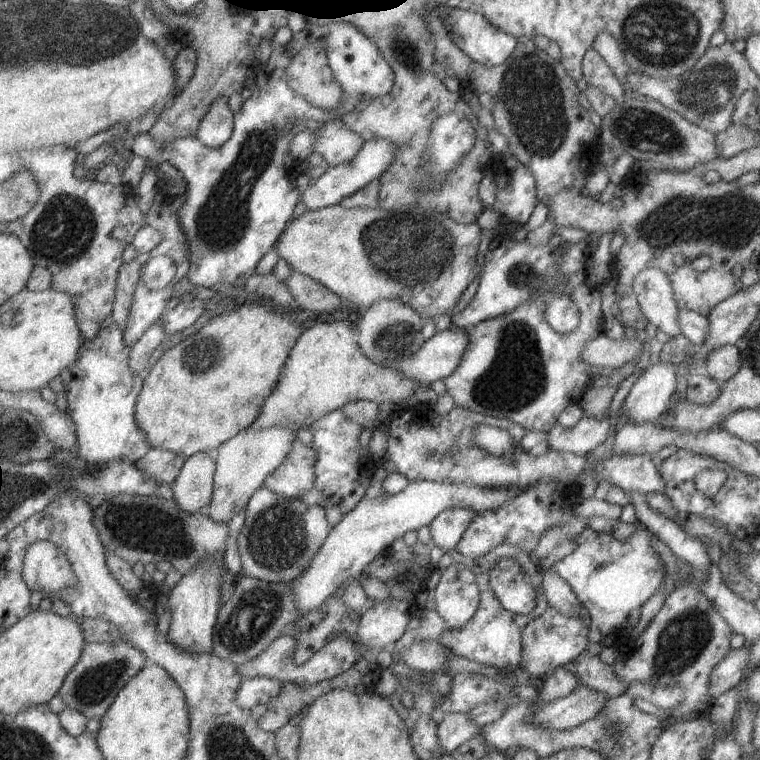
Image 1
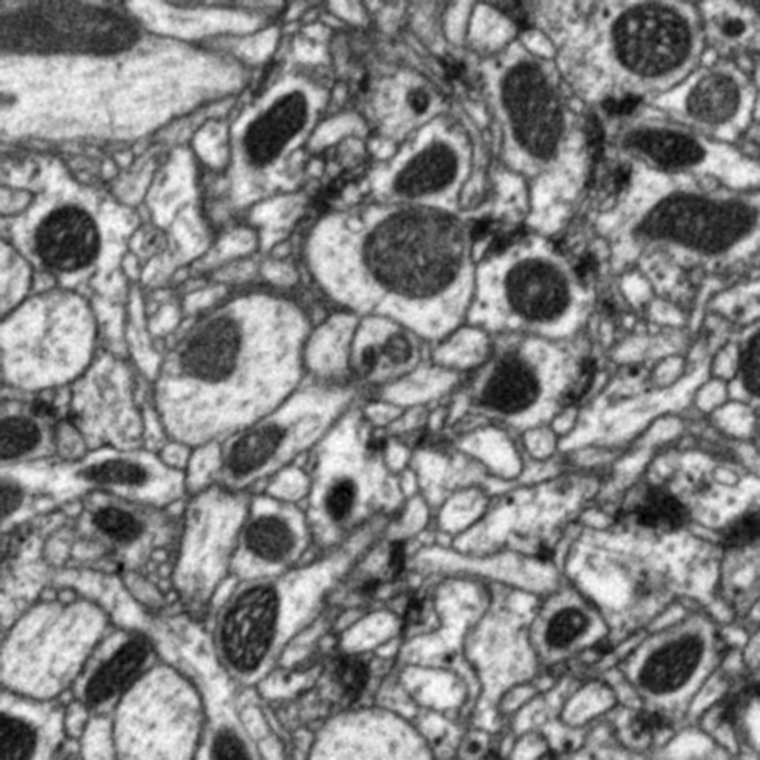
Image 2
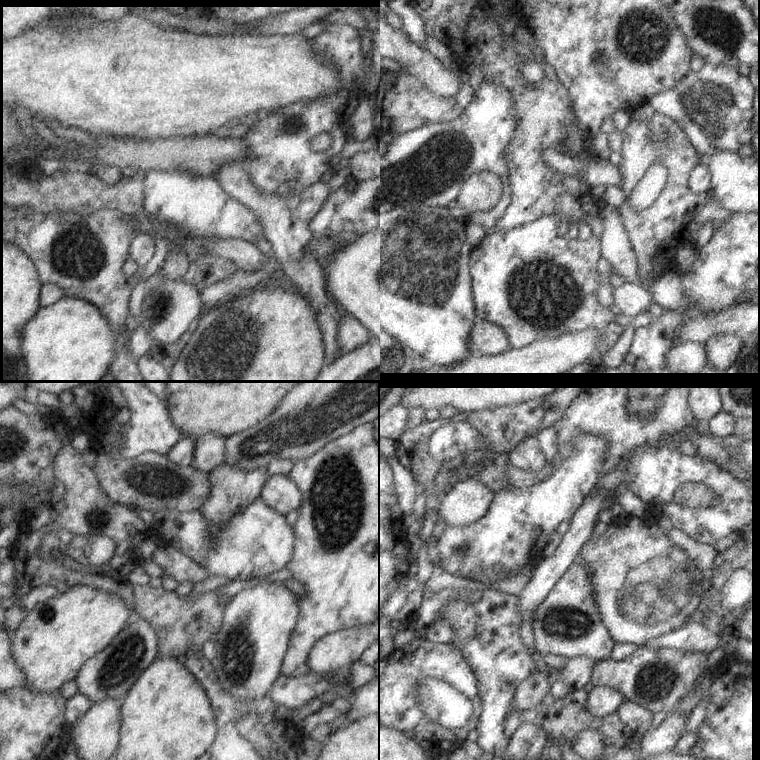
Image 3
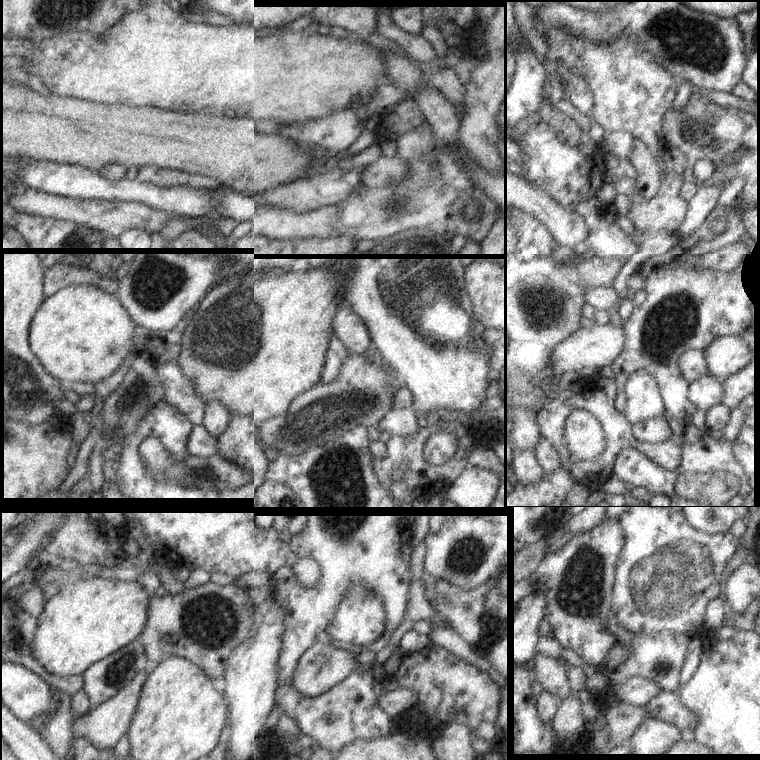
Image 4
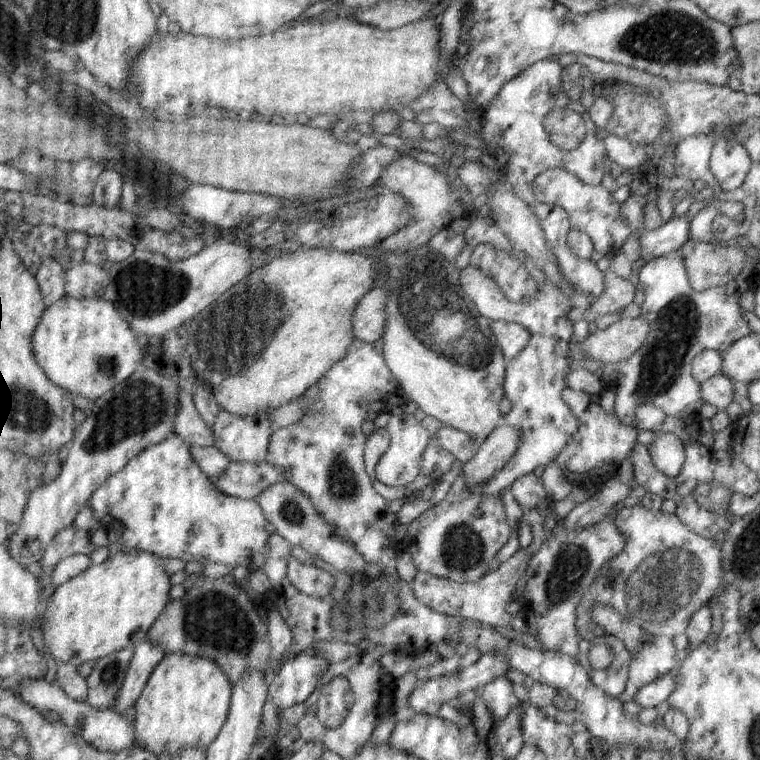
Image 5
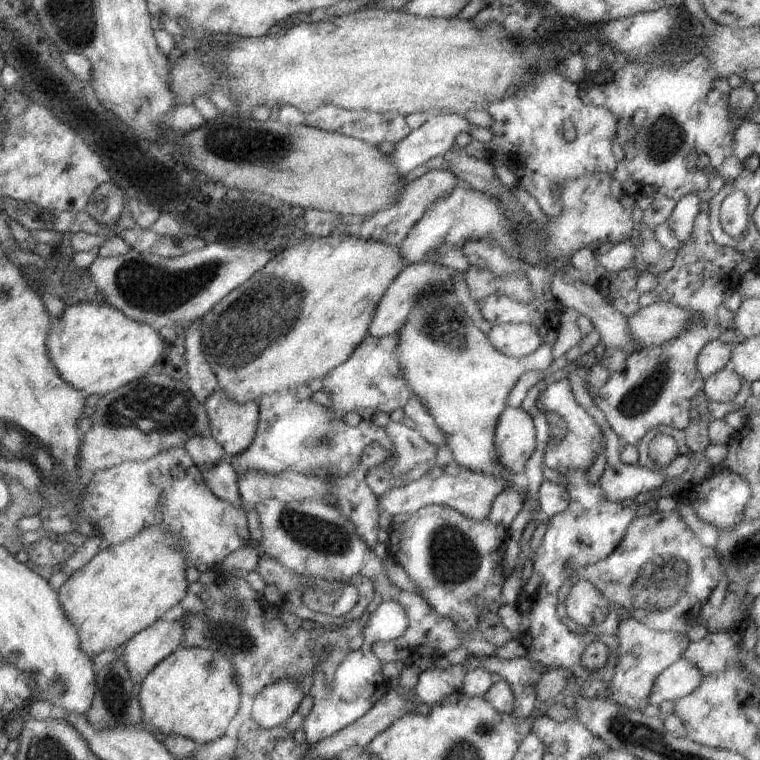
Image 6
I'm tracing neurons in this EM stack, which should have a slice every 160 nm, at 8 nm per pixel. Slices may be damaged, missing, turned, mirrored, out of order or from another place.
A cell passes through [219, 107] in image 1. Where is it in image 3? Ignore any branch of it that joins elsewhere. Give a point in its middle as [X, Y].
[286, 221]

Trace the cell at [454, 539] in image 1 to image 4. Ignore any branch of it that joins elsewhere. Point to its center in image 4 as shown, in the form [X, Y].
[474, 489]

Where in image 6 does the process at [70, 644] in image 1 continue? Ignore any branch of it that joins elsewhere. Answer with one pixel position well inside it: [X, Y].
[126, 588]

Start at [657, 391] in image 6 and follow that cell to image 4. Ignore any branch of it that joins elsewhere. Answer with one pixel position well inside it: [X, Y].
[686, 309]

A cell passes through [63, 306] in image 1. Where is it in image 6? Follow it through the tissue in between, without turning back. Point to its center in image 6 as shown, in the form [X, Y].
[92, 346]

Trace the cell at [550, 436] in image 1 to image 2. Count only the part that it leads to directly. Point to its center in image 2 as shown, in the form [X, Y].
[620, 412]

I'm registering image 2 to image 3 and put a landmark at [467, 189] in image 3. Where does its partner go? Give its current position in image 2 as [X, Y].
[469, 197]

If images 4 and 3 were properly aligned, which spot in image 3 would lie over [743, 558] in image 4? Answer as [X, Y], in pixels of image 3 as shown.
[729, 572]

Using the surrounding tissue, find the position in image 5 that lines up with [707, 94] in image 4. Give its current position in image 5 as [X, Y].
[710, 92]

